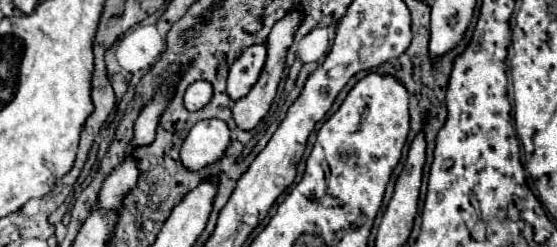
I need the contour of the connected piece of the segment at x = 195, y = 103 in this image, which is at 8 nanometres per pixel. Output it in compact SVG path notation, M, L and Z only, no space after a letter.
M195 81L185 91L185 107L187 111L199 111L203 109L213 97L213 85L209 81Z

